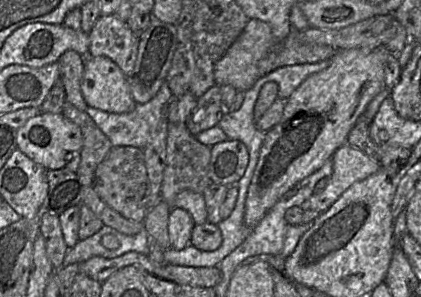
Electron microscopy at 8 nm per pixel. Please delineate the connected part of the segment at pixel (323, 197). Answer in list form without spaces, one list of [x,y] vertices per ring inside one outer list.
[[[348,144],[334,152],[330,163],[333,173],[328,183],[305,201],[301,209],[326,211],[353,184],[368,178],[381,168],[375,159]]]

